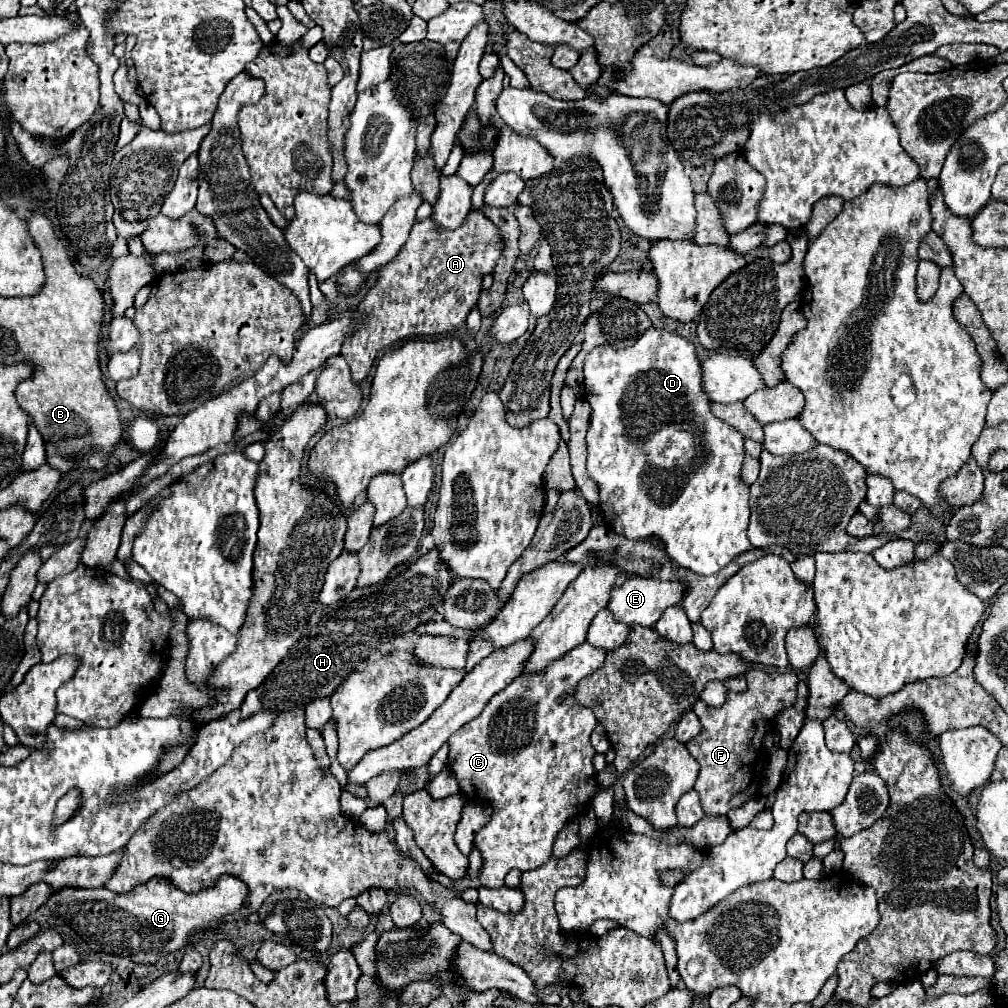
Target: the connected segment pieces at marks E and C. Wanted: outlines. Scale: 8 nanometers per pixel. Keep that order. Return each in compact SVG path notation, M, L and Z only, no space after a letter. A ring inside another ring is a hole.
M628 577L624 579L620 585L616 583L610 591L610 603L606 605L606 609L614 615L614 619L626 623L626 625L646 625L652 627L662 611L670 605L678 605L682 601L684 595L684 585L674 583L674 581L660 581L660 579L652 579L652 577Z
M582 643L582 645L574 647L572 651L568 651L566 655L562 655L560 659L556 659L554 663L550 663L542 673L532 673L532 675L524 673L524 675L516 677L504 691L496 693L496 695L486 703L486 707L482 709L482 713L480 713L478 717L474 717L470 723L464 723L464 725L448 739L448 745L450 745L448 763L450 763L450 769L452 769L454 775L456 775L456 781L458 781L460 789L462 789L466 795L476 795L478 799L490 799L490 807L492 807L492 817L490 817L490 821L488 821L486 827L482 827L482 831L478 831L478 835L474 837L474 847L476 847L476 849L480 851L480 855L482 855L482 867L480 867L480 873L478 873L478 881L480 881L482 887L490 887L490 889L502 887L502 885L504 885L506 873L508 873L510 869L514 869L514 867L518 867L520 871L530 871L530 869L536 869L536 867L540 867L542 863L546 863L546 859L552 857L552 843L554 843L558 831L562 831L562 827L566 827L566 823L568 823L572 817L578 817L580 809L582 809L584 805L590 803L590 799L592 799L592 795L594 795L594 787L598 787L598 771L594 769L594 763L592 763L596 751L594 751L594 747L590 745L590 733L592 733L592 729L594 729L594 725L596 725L596 717L594 717L594 713L592 713L590 709L576 705L576 701L572 699L572 691L574 691L576 683L578 683L582 677L594 673L594 671L604 663L604 655L606 655L606 651L596 649L596 647L588 645L588 643Z

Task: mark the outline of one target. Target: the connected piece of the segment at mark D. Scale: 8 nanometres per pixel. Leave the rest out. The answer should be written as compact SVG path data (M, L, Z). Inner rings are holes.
M650 327L644 337L640 337L632 347L626 349L612 349L612 347L596 347L584 363L584 399L592 407L590 415L590 427L586 433L586 445L588 445L588 461L586 469L590 479L598 485L598 509L602 511L602 517L610 529L616 533L628 537L628 539L648 539L650 535L656 535L662 539L666 553L670 559L684 567L690 569L698 575L714 575L718 573L724 565L728 565L732 559L736 559L740 553L752 549L746 531L750 525L750 505L748 505L748 485L740 481L740 467L744 459L744 437L724 421L716 419L710 415L710 399L704 393L700 385L700 361L696 357L694 345L676 333L662 331L658 327Z

